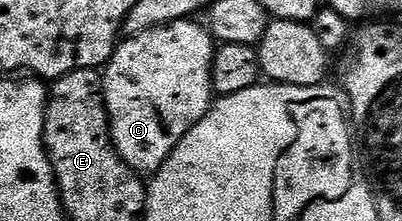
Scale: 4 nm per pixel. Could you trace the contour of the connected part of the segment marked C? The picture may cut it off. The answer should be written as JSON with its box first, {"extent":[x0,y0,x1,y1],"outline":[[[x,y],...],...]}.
{"extent":[103,20,215,176],"outline":[[[197,20],[168,22],[166,26],[156,26],[153,30],[126,37],[118,45],[117,49],[114,50],[111,60],[103,70],[103,93],[105,95],[105,111],[109,113],[109,135],[113,137],[113,147],[117,150],[117,154],[136,174],[142,176],[156,174],[159,167],[171,156],[171,152],[179,144],[179,140],[183,140],[183,136],[187,132],[191,132],[191,128],[195,128],[195,124],[199,124],[199,120],[203,120],[203,116],[207,116],[210,106],[215,101],[215,91],[213,89],[214,53],[215,39],[213,35],[209,33],[208,29],[202,23],[200,26]]]}

